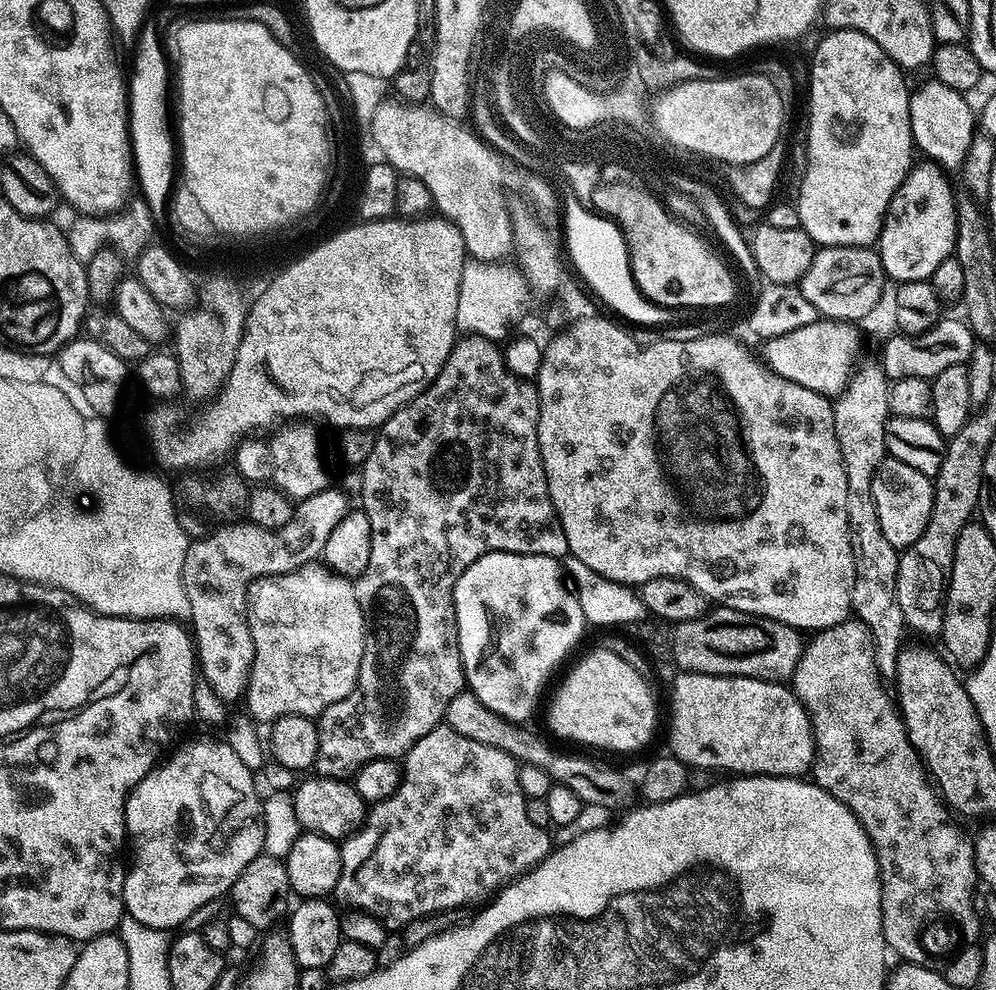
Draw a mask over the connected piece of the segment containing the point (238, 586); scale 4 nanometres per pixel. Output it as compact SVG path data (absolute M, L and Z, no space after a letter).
M335 486L299 501L295 505L292 521L276 532L266 530L251 522L226 524L207 536L193 539L186 550L186 562L182 566L182 582L186 586L186 598L190 598L190 632L196 645L198 672L208 683L210 690L228 706L235 700L243 701L248 691L248 679L254 662L254 638L248 625L248 588L263 576L281 576L293 572L303 564L319 561L324 554L326 538L330 538L334 528L342 522L350 511L348 500Z

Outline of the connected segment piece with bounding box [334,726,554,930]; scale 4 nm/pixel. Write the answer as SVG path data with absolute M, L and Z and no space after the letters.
M447 726L430 730L430 734L418 738L418 742L414 742L412 749L402 757L402 771L398 790L394 790L394 794L390 794L390 798L380 800L377 805L378 810L375 812L378 814L378 818L384 818L384 840L382 840L378 852L372 854L372 860L362 868L362 872L358 872L358 878L344 882L344 892L334 894L334 896L344 898L343 907L345 909L376 916L389 930L405 928L407 924L423 916L451 913L453 911L451 908L464 908L467 904L483 905L491 900L501 888L511 884L518 877L525 876L530 869L537 868L554 847L549 829L539 828L530 822L527 813L527 799L522 786L518 786L517 760L494 746L474 742L474 738L462 738L462 734L450 730Z

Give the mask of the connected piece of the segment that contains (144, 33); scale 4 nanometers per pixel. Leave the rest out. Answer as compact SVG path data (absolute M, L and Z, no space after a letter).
M145 23L134 46L132 74L128 76L129 140L132 143L134 174L142 199L150 206L155 221L166 216L176 178L176 148L163 108L164 94L170 90L166 56L154 25Z

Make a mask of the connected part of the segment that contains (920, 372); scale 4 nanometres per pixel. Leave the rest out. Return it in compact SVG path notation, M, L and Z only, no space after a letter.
M941 318L930 330L920 332L916 336L895 335L885 342L884 353L878 357L878 363L889 381L898 378L926 378L931 381L949 366L967 364L978 343L968 324L960 318L959 320Z

